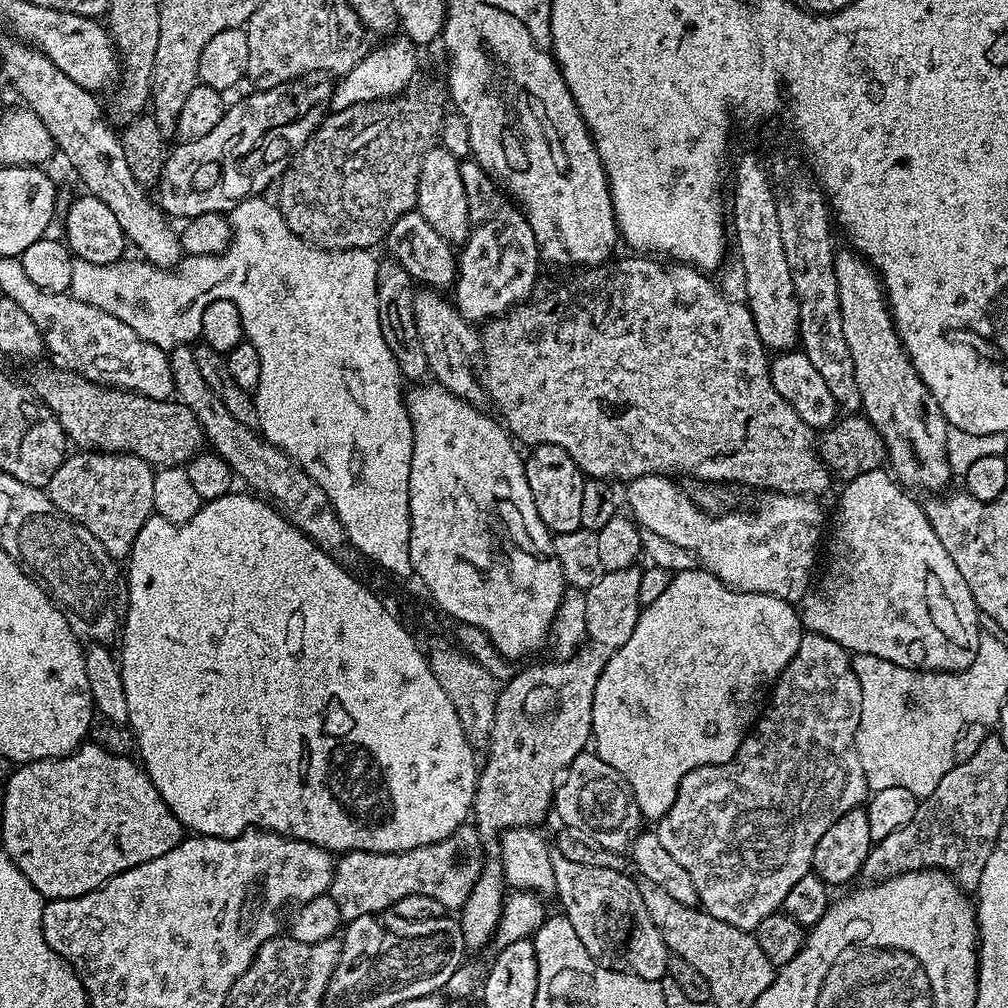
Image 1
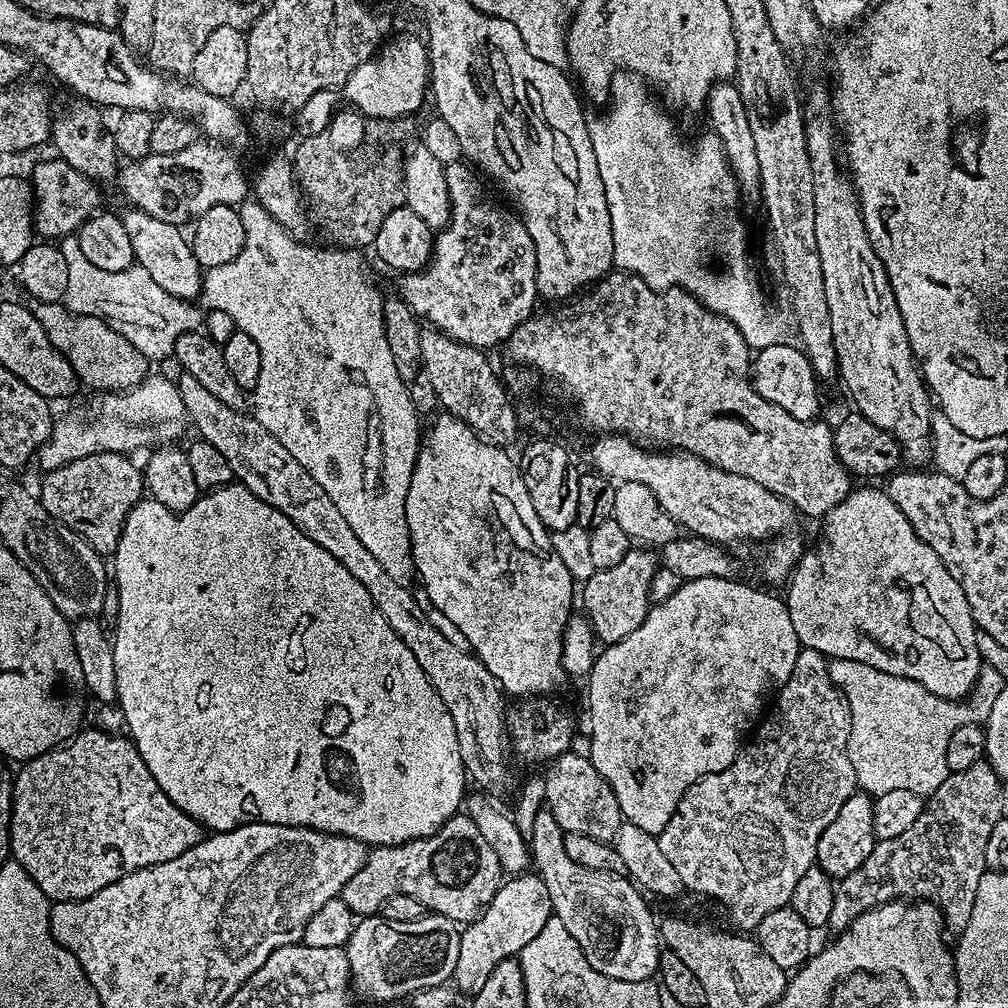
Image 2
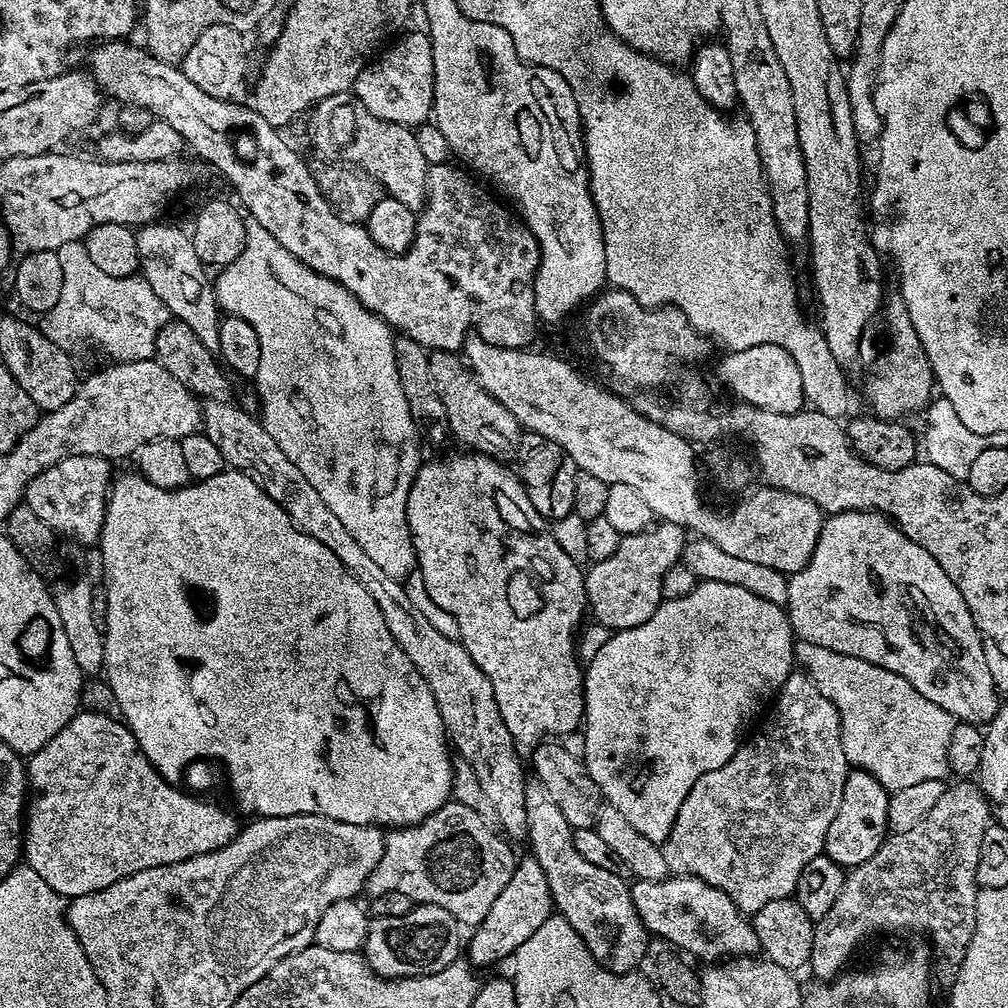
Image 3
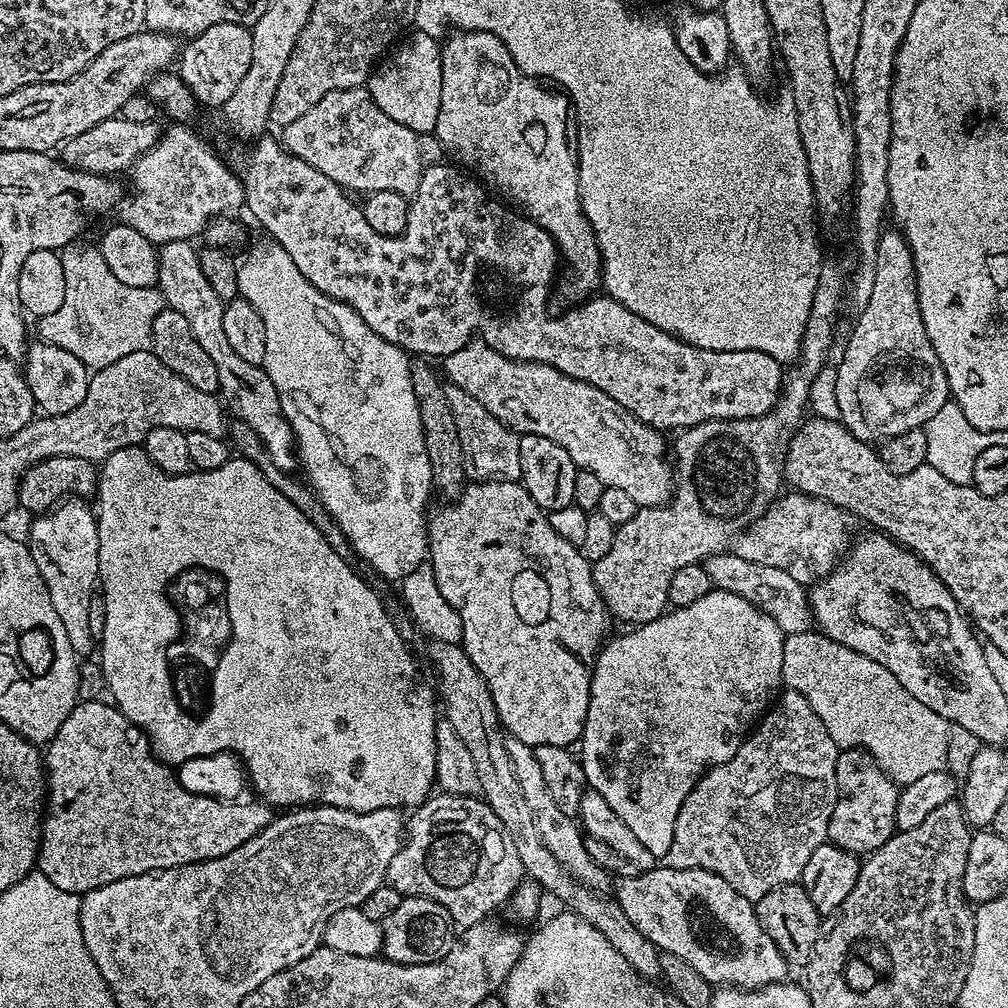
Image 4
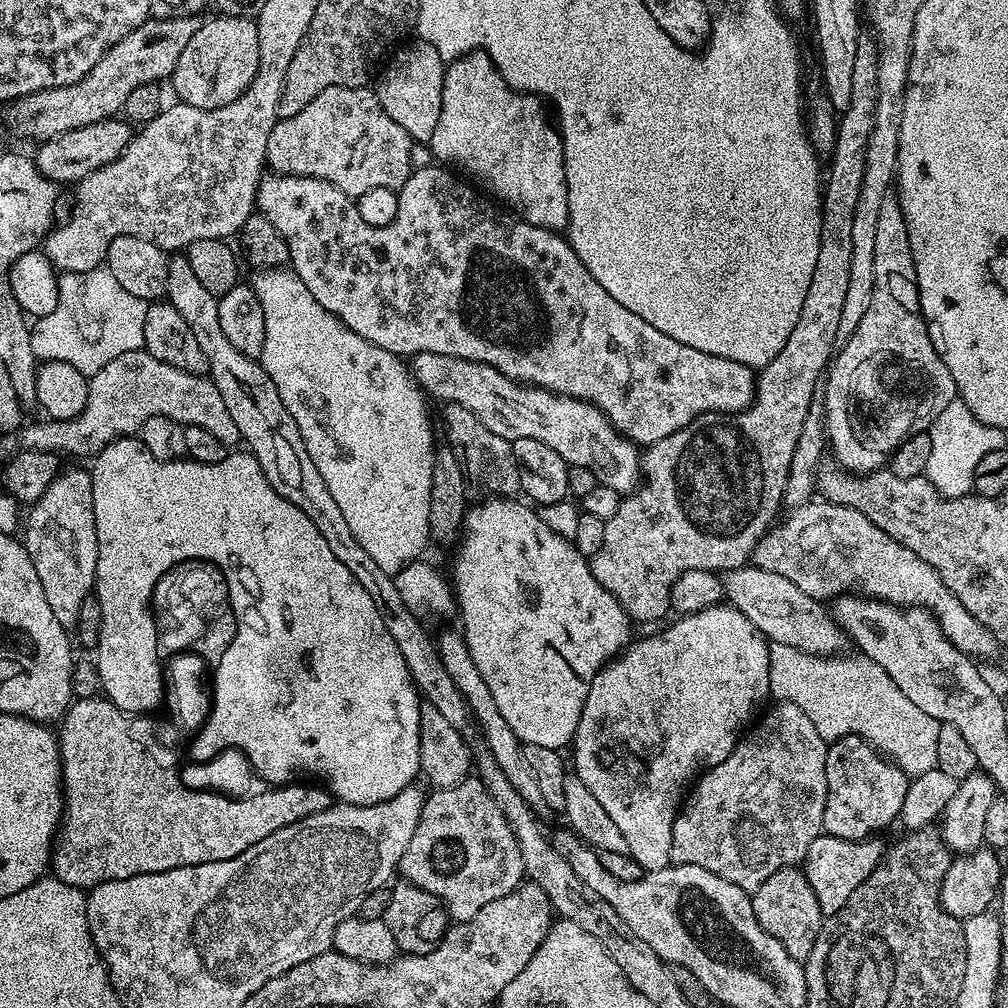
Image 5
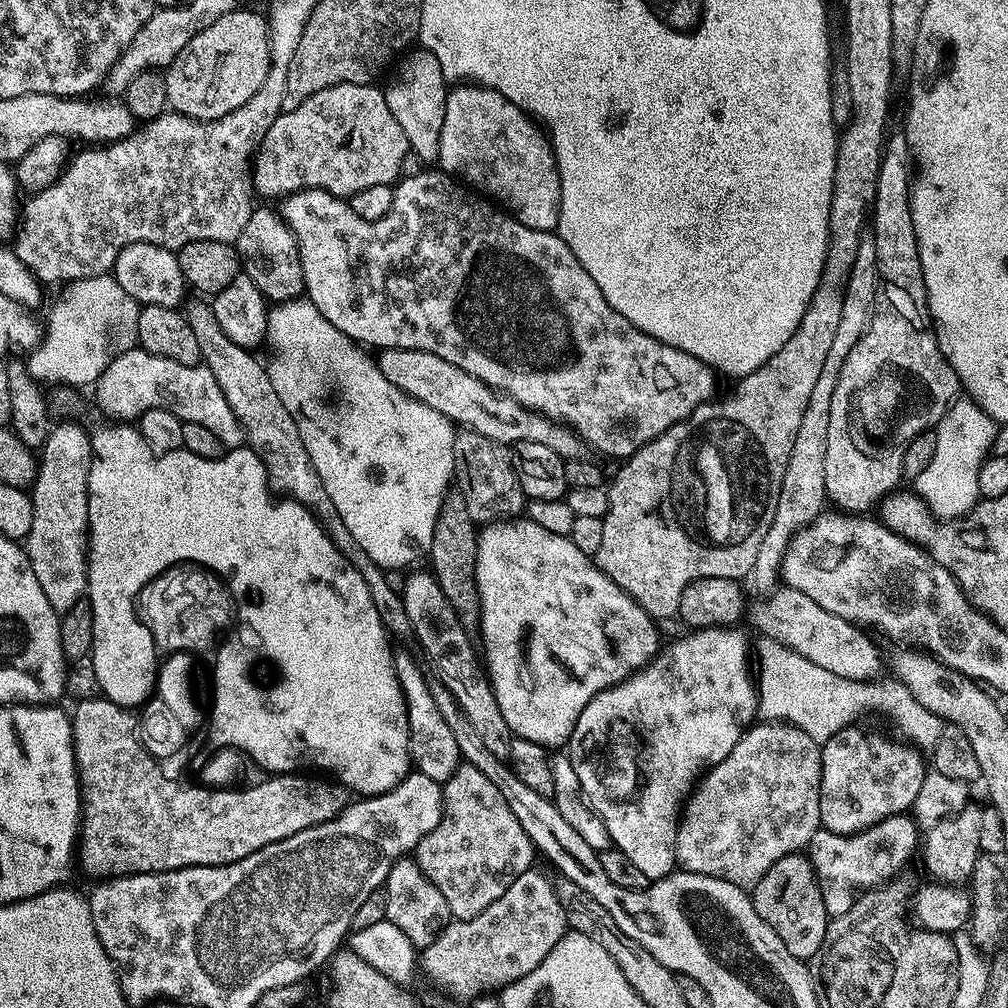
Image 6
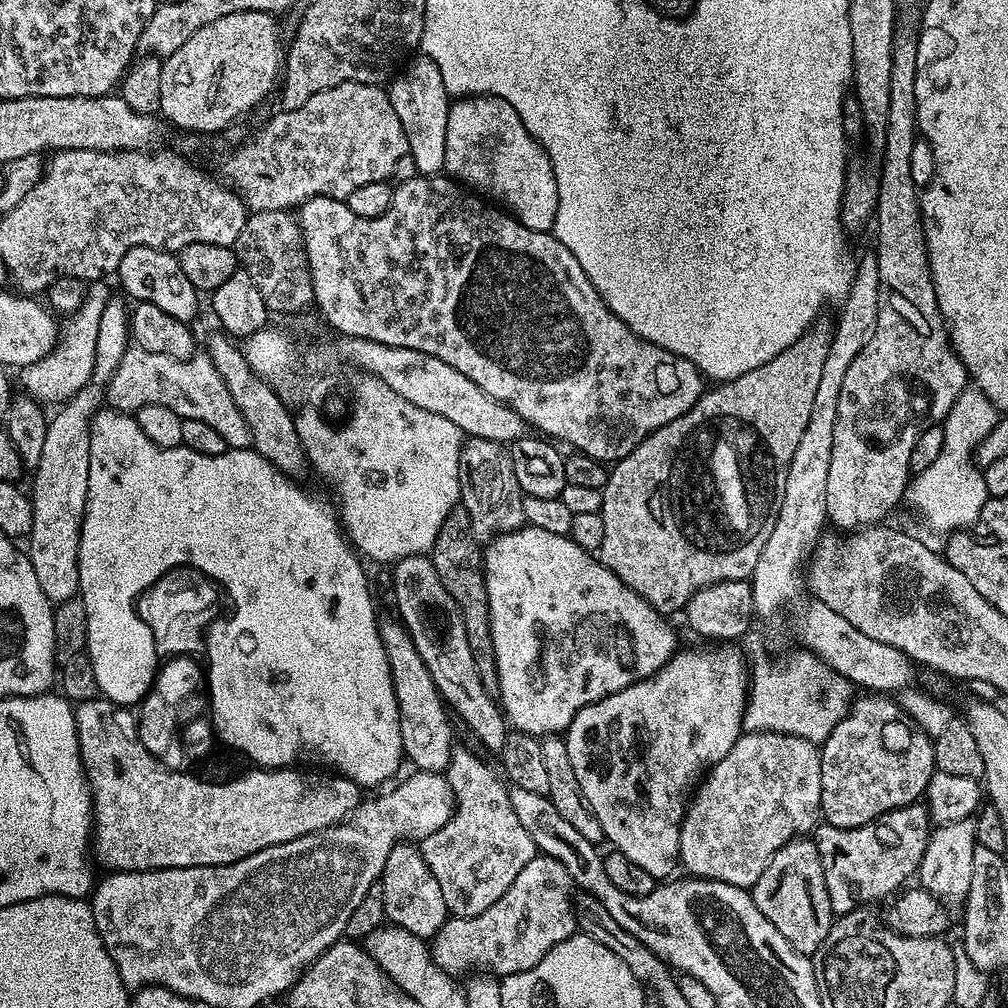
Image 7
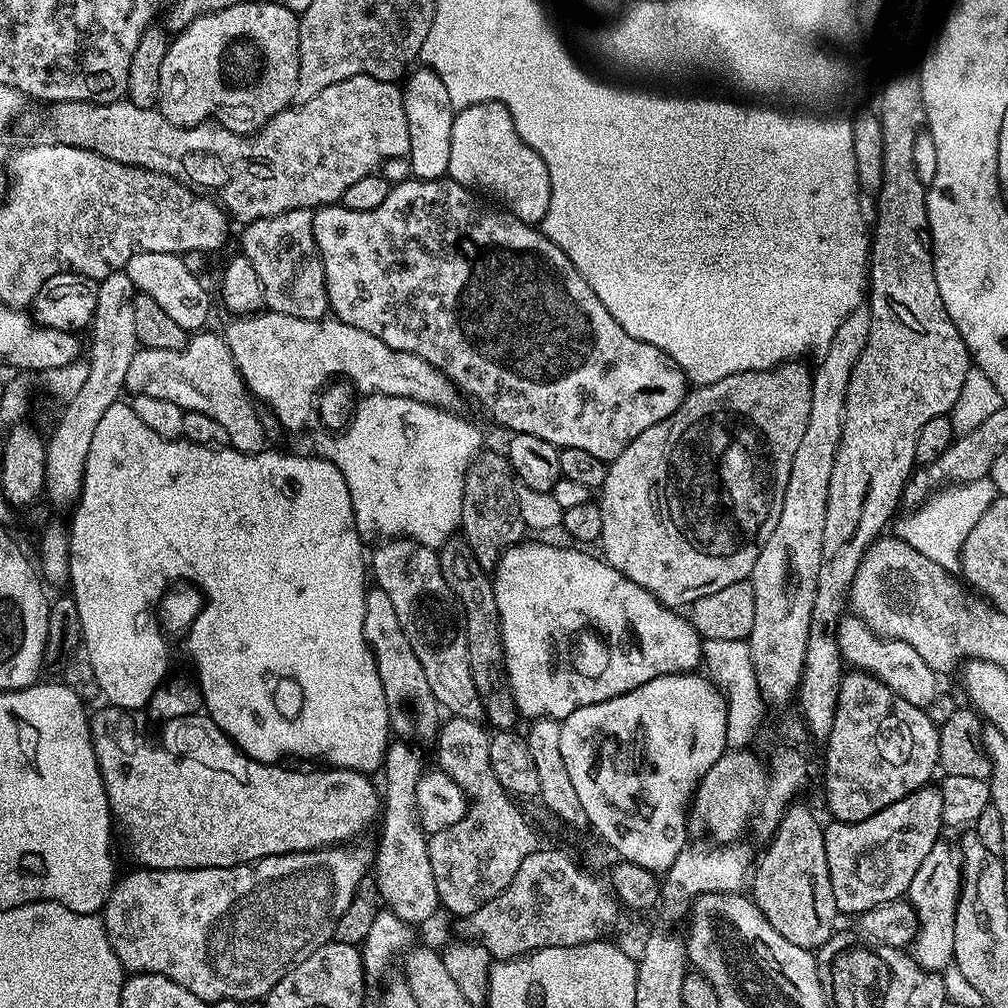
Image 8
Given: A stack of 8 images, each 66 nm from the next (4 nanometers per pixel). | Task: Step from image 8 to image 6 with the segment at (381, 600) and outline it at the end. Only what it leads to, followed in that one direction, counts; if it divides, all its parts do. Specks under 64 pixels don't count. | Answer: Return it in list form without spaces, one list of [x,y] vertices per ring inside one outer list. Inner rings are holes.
[[[400,651],[395,653],[394,659],[398,682],[402,686],[402,694],[406,702],[408,754],[411,763],[415,771],[426,774],[426,778],[434,778],[441,782],[449,780],[462,763],[458,742],[454,742],[454,733],[451,732],[450,726],[446,726],[442,713],[438,711],[438,705],[430,694],[429,679],[424,676],[415,660]]]

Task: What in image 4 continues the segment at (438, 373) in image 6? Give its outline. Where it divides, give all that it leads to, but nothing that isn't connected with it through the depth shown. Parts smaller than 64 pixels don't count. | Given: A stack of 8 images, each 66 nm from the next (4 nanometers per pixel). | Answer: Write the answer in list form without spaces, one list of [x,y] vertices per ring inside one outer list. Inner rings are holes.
[[[474,338],[462,350],[454,350],[454,354],[443,357],[443,375],[448,384],[457,384],[466,390],[490,414],[494,414],[503,424],[516,429],[521,434],[538,434],[542,438],[550,438],[550,442],[558,442],[570,458],[574,458],[577,469],[598,474],[605,488],[621,488],[630,494],[630,498],[638,506],[659,506],[668,503],[674,492],[674,468],[664,457],[665,433],[658,428],[651,428],[632,412],[627,412],[621,404],[614,402],[610,394],[598,390],[581,380],[562,374],[549,364],[536,364],[533,360],[511,360],[498,350],[494,350],[482,339]]]

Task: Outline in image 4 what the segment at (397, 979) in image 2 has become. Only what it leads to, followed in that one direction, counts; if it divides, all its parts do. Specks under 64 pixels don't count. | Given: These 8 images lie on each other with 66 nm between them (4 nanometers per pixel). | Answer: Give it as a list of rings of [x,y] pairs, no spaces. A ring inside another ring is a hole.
[[[406,896],[401,899],[398,910],[382,922],[384,929],[384,947],[382,955],[385,960],[399,964],[437,964],[456,944],[457,925],[452,923],[452,915],[430,898]]]

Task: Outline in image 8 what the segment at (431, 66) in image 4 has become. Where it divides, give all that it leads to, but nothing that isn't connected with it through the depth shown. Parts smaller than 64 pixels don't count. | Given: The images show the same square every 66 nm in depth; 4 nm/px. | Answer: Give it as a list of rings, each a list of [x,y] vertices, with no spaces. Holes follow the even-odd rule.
[[[420,66],[407,75],[402,91],[407,130],[410,132],[411,149],[407,157],[411,162],[413,177],[419,180],[443,179],[449,168],[450,133],[455,116],[455,111],[449,102],[449,94],[446,93],[446,86],[442,85],[442,80],[431,68]]]

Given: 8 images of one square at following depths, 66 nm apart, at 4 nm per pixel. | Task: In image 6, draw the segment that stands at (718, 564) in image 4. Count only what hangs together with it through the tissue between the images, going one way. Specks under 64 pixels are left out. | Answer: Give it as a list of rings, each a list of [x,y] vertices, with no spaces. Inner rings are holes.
[[[780,586],[777,592],[769,594],[768,600],[754,605],[753,608],[751,605],[750,616],[751,612],[753,622],[761,628],[759,631],[763,635],[782,642],[788,648],[793,648],[798,654],[802,654],[802,658],[810,658],[814,666],[822,666],[824,670],[830,670],[834,674],[851,680],[872,678],[879,673],[876,671],[880,668],[880,652],[876,649],[875,642],[864,633],[867,631],[863,627],[851,624],[846,618],[838,618],[838,614],[830,614],[830,610],[822,610],[822,606],[814,602],[814,598],[806,598],[806,594],[798,590]]]

